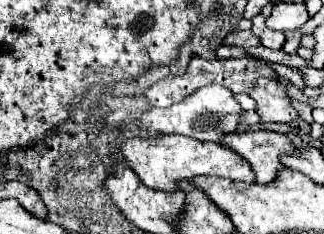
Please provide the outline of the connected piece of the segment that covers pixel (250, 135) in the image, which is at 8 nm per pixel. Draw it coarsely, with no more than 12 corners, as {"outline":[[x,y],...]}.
{"outline":[[275,131],[229,133],[221,143],[273,183],[299,151]]}

